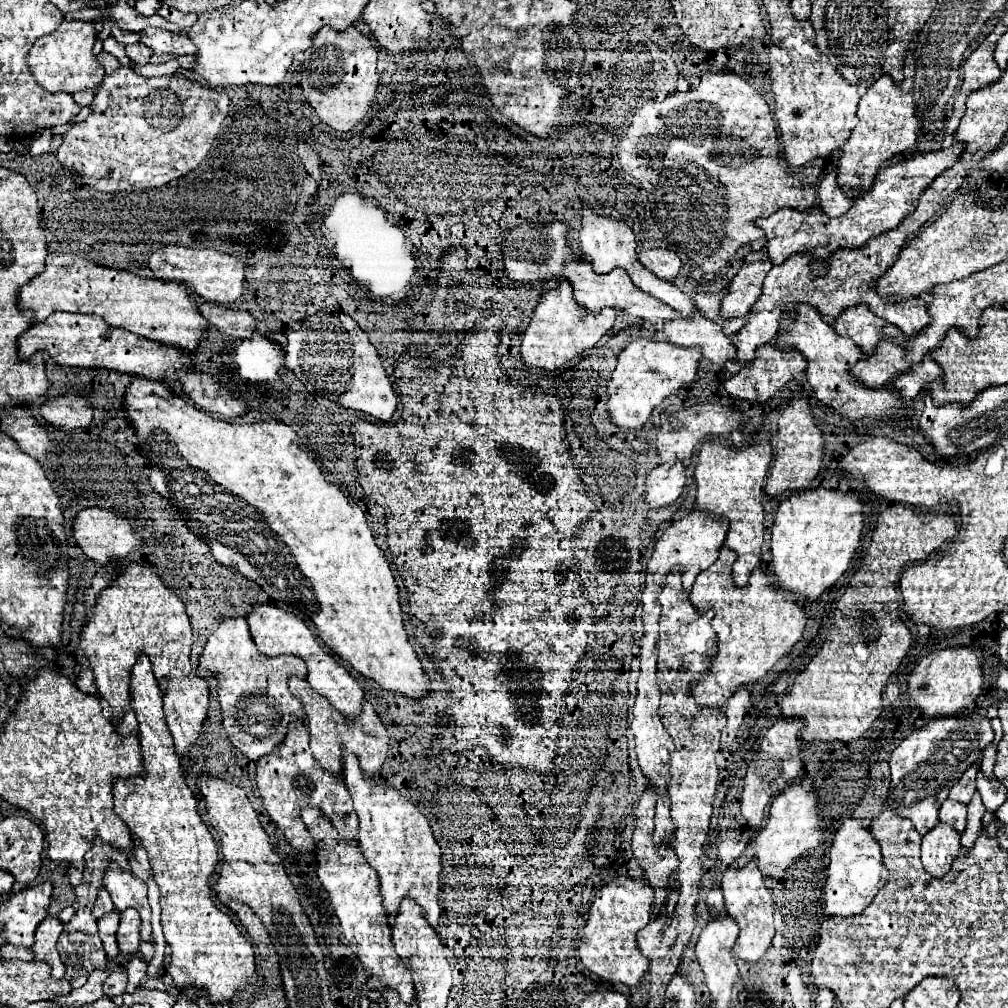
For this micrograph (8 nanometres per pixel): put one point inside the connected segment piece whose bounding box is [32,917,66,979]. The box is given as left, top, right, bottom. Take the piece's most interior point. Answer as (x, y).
(48, 931)

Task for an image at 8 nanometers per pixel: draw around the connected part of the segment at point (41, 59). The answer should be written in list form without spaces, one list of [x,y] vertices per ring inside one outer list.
[[[62,21],[54,33],[40,37],[28,53],[28,65],[36,83],[42,85],[48,93],[76,93],[86,89],[98,89],[104,77],[104,67],[100,67],[98,59],[92,53],[94,41],[94,23]]]

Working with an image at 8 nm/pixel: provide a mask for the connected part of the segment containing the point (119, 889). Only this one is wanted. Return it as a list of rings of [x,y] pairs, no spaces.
[[[116,863],[108,865],[102,877],[104,889],[110,893],[114,907],[118,911],[124,911],[124,907],[136,907],[136,911],[142,917],[142,929],[140,935],[144,941],[152,941],[152,929],[150,929],[150,905],[146,897],[146,883],[132,875],[130,871],[122,871]]]

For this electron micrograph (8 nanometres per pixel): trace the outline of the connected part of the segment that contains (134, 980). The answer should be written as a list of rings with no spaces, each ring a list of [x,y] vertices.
[[[134,957],[128,967],[126,967],[126,975],[128,975],[128,985],[126,985],[126,993],[134,993],[146,979],[148,964],[142,961],[140,957]]]

